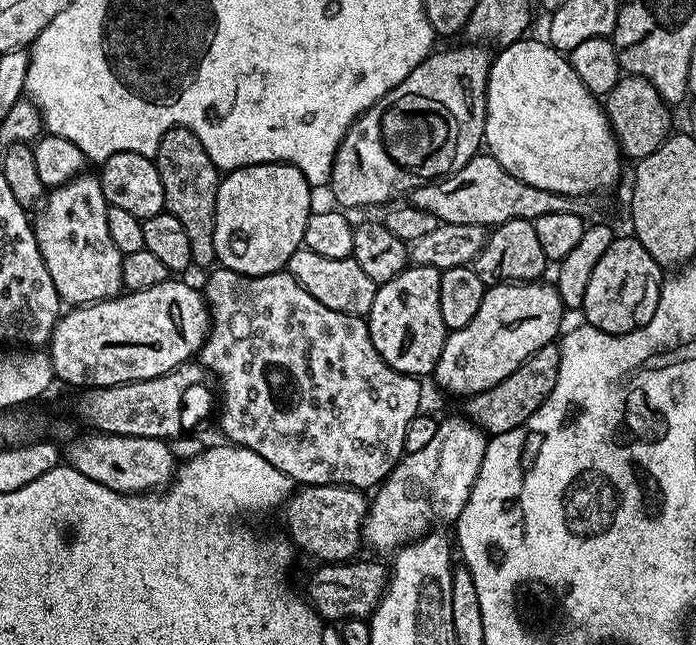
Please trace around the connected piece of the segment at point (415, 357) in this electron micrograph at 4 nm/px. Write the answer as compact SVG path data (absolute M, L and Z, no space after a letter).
M417 264L399 272L390 282L379 285L376 289L374 306L368 311L368 333L374 342L374 350L395 372L417 378L431 377L436 370L436 363L442 354L446 329L442 322L442 310L438 306L438 286L440 285L441 269Z

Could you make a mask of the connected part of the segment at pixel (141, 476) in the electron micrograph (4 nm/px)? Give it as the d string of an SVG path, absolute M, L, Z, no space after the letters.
M96 432L80 436L68 448L67 467L86 474L94 482L102 482L115 492L139 494L160 490L173 479L174 459L167 443L154 438L137 436L112 436L109 432Z

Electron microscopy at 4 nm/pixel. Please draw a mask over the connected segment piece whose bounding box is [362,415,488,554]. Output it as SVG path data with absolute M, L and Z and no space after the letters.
M467 417L442 420L429 445L402 456L369 503L363 539L380 552L395 553L435 526L453 523L469 501L474 479L485 457L487 435Z

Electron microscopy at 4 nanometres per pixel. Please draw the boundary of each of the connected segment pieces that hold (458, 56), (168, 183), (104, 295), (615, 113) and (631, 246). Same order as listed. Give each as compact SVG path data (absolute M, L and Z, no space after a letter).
M465 43L463 47L429 52L398 87L387 92L367 112L361 112L348 127L332 163L330 181L332 196L341 204L337 204L341 209L368 208L371 204L391 205L395 196L403 192L404 195L410 194L423 184L431 184L433 180L462 170L466 162L478 155L484 144L488 79L494 56L484 46Z
M173 130L166 133L158 146L156 169L162 178L164 206L167 211L182 222L186 238L190 238L190 258L198 269L208 270L217 263L214 250L214 214L216 213L216 191L222 176L210 162L210 154L198 142L194 133L187 130Z
M81 174L62 186L51 189L45 195L34 216L34 231L38 250L46 262L46 270L50 270L50 282L54 282L54 290L58 290L61 301L68 306L97 304L100 300L110 300L121 295L122 262L118 246L110 239L110 230L106 226L106 214L109 210L108 199L102 194L102 186L95 175Z
M621 75L620 81L610 90L602 107L608 113L608 121L612 123L612 131L620 151L629 161L635 162L646 158L646 154L654 154L658 146L673 131L672 116L669 105L663 98L640 76Z
M617 235L610 242L610 250L602 254L594 274L590 274L590 283L586 285L586 298L582 309L583 319L598 330L620 336L623 332L633 332L645 319L644 303L648 300L648 291L657 283L656 275L661 275L659 264L650 258L646 246L638 242L635 235Z

